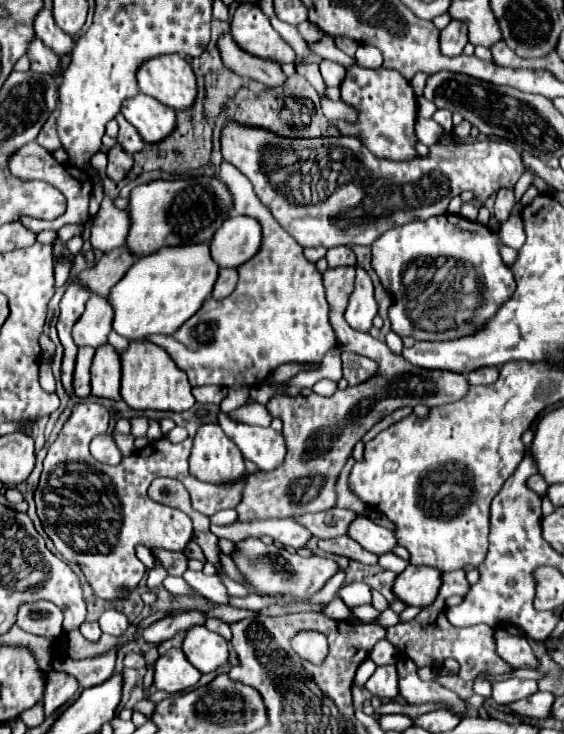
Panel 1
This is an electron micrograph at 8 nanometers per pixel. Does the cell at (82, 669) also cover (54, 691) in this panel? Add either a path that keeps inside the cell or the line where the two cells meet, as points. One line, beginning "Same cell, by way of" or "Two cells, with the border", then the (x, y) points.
Two cells, with the border (51, 671), (66, 672), (67, 674), (74, 676), (77, 679), (77, 682), (79, 683), (80, 690)

